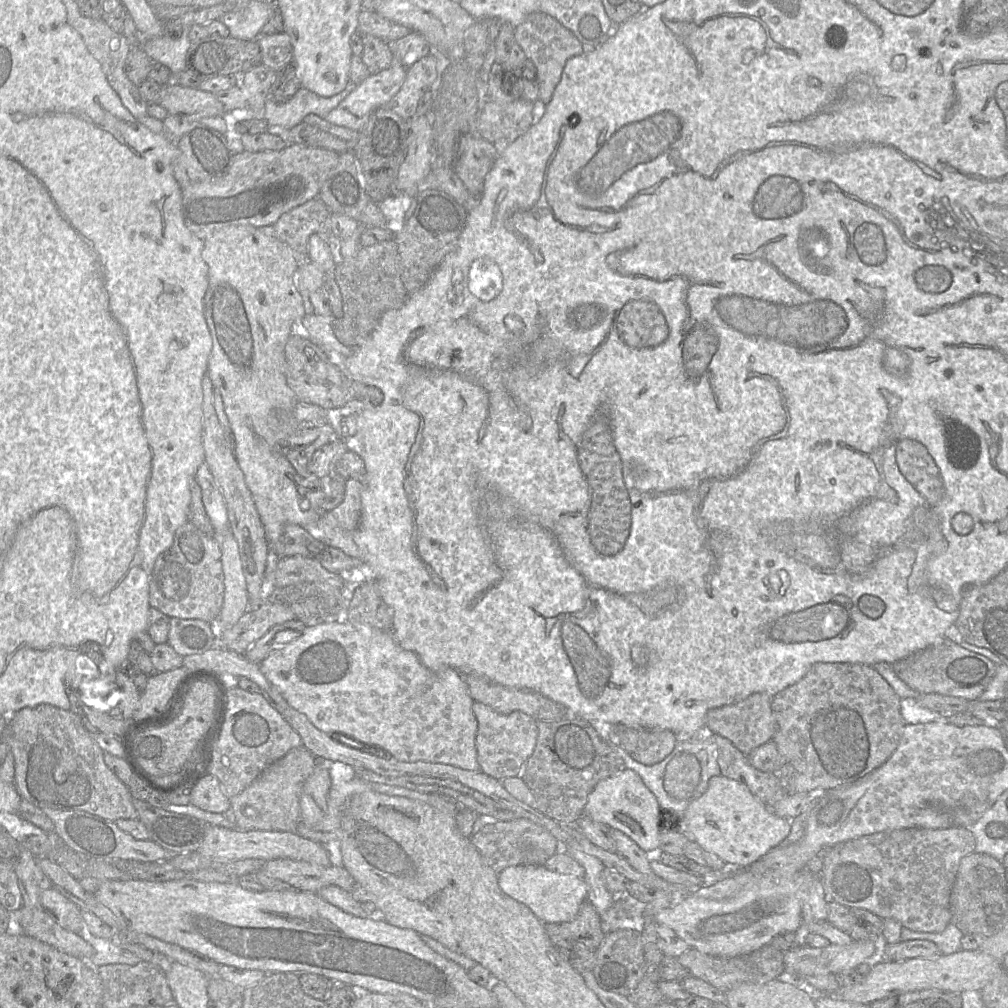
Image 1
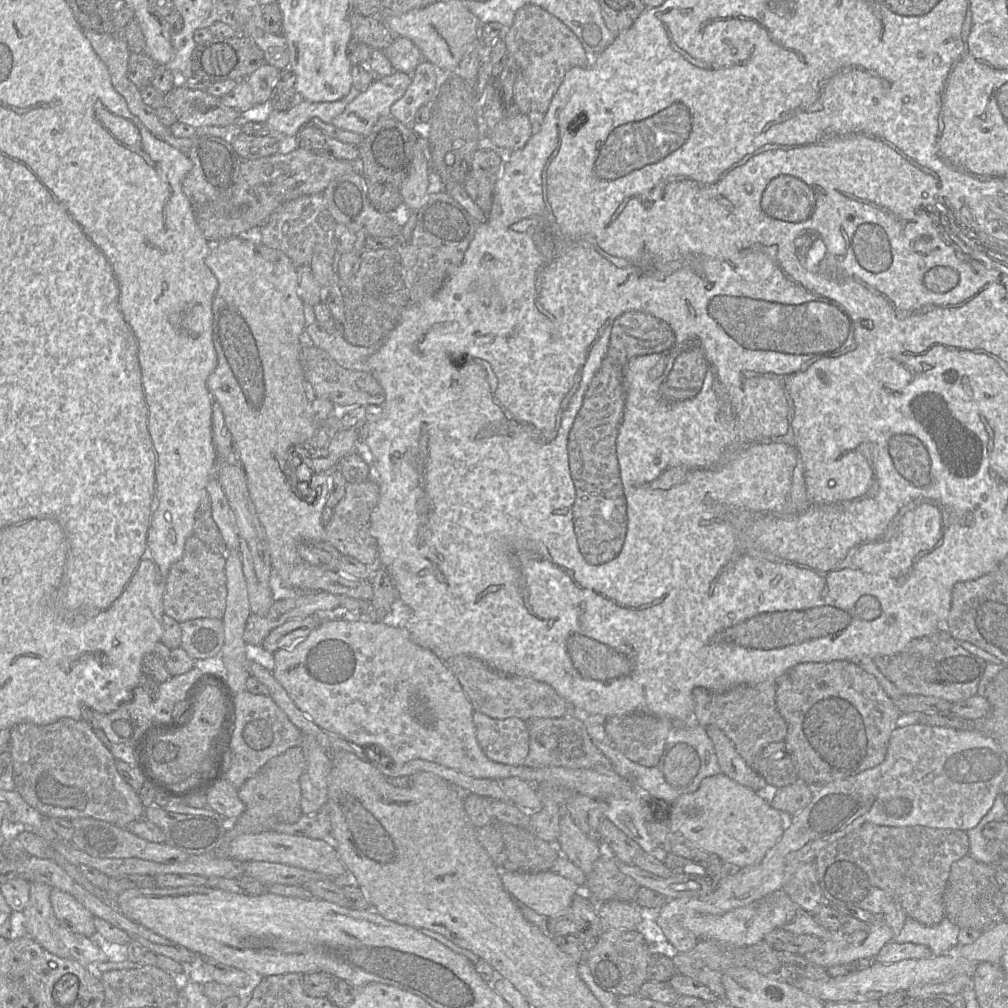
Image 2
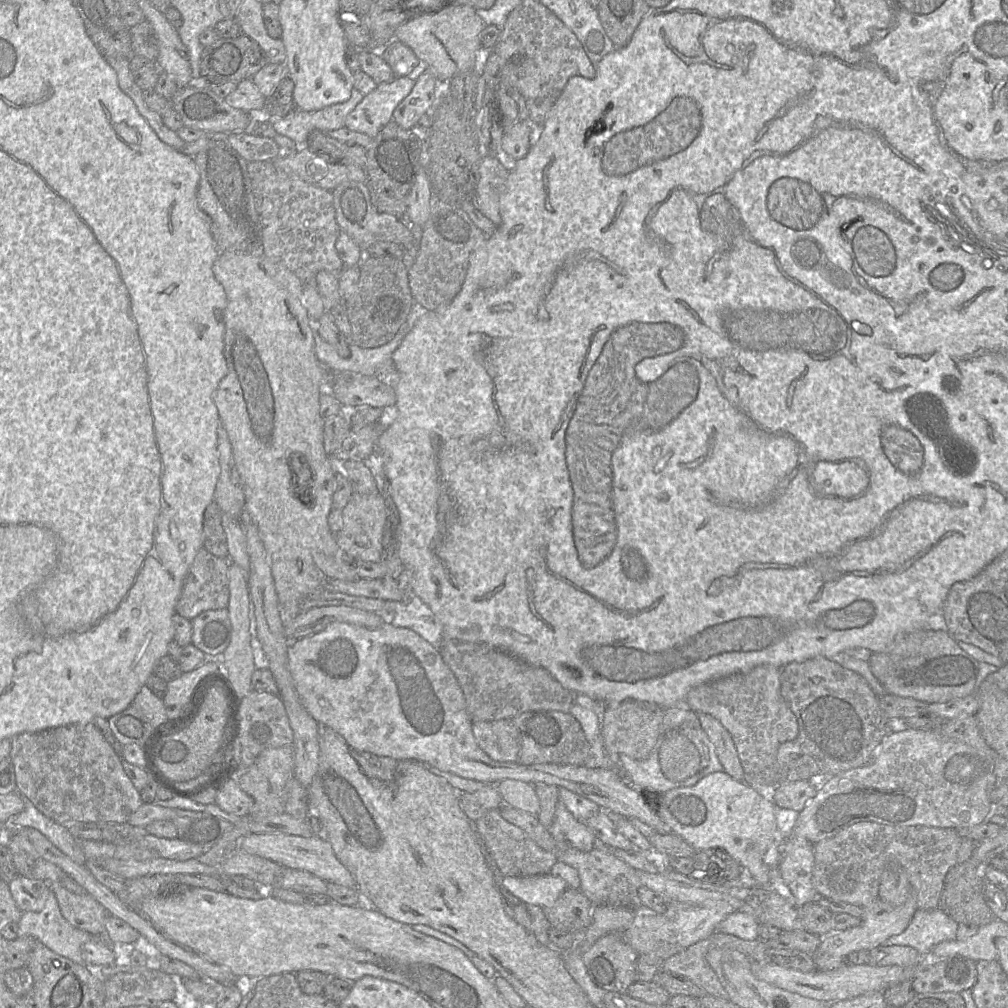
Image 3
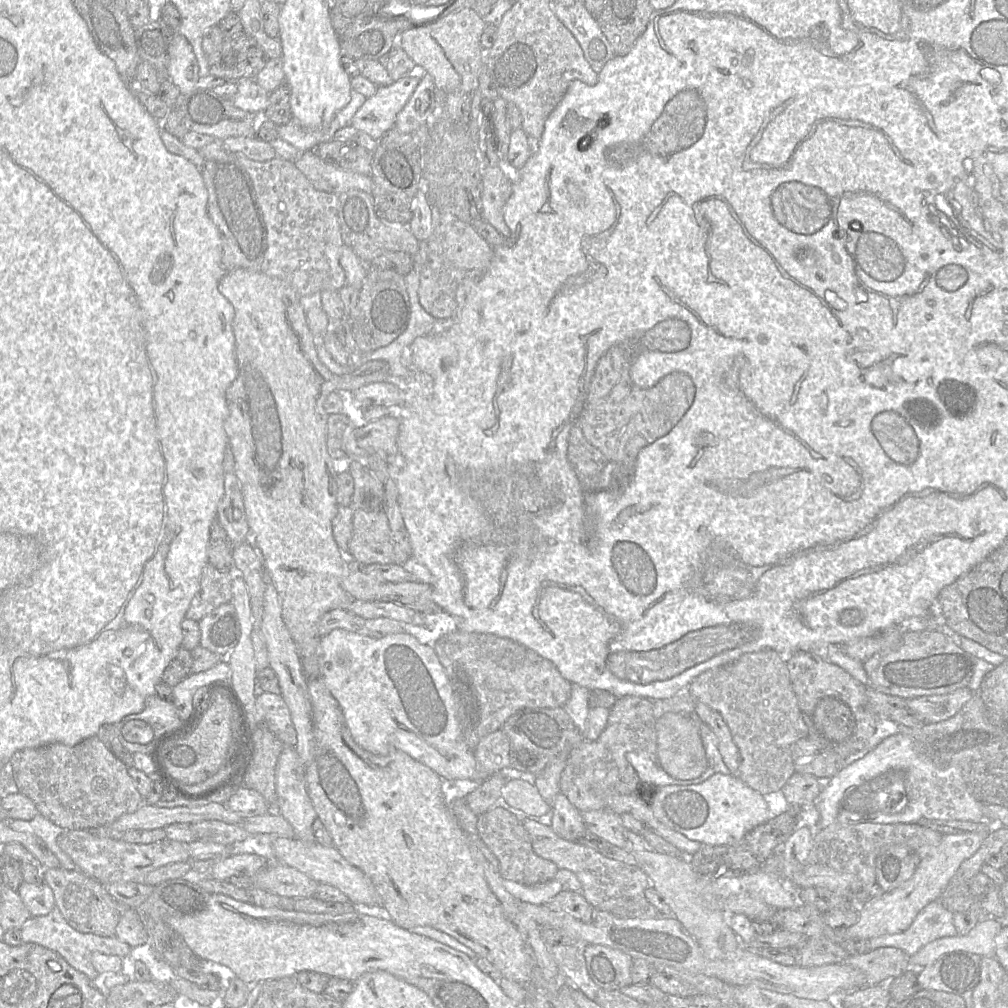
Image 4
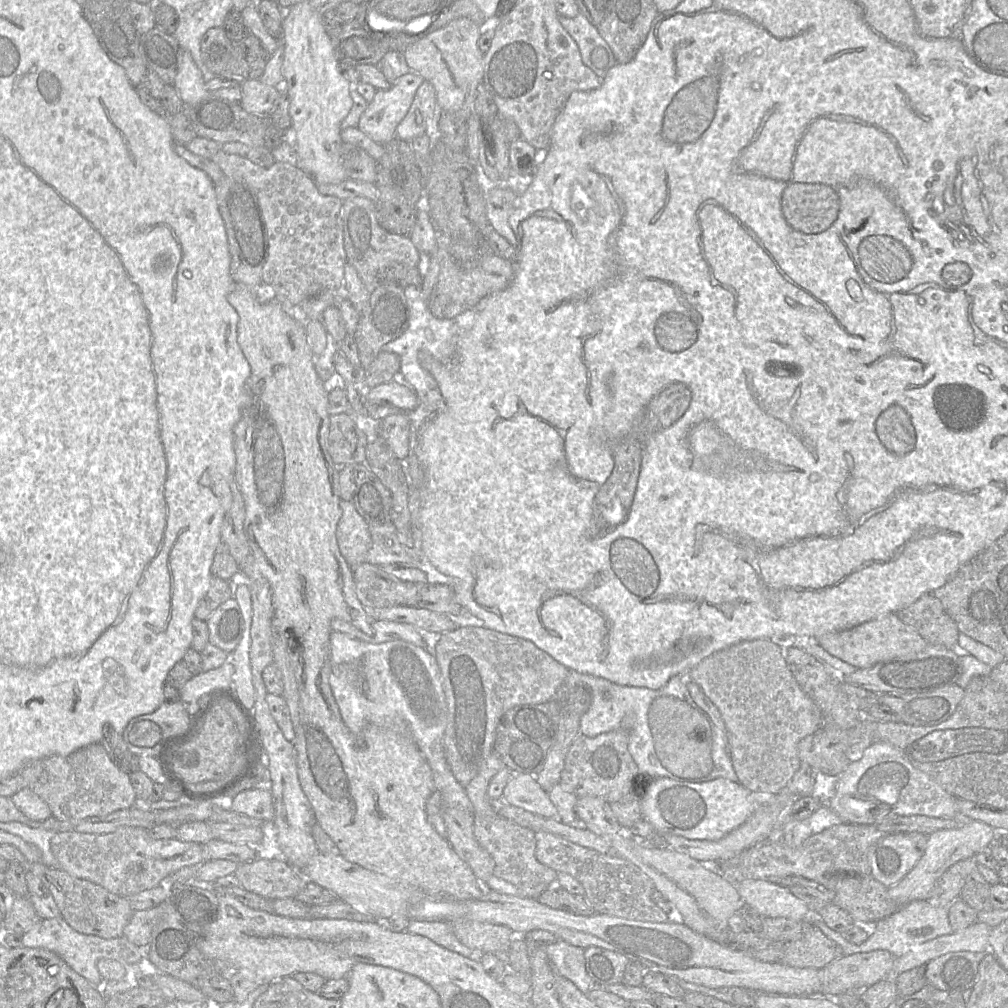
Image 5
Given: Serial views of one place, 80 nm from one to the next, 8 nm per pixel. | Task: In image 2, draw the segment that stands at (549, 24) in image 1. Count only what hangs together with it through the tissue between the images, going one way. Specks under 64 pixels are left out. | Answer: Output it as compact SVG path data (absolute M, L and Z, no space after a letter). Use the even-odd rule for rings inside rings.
M527 4L518 9L513 24L503 32L508 57L512 58L532 92L532 111L543 116L551 99L568 70L587 67L591 57L582 47L578 37L558 18L543 8Z

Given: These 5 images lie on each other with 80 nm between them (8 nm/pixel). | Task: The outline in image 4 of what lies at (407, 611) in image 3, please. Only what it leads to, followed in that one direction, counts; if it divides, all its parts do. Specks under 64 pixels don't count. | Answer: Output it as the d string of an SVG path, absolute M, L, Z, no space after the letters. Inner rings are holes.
M438 611L425 614L424 625L405 622L403 625L404 631L417 638L422 644L434 648L439 638L457 630L456 620L447 612Z

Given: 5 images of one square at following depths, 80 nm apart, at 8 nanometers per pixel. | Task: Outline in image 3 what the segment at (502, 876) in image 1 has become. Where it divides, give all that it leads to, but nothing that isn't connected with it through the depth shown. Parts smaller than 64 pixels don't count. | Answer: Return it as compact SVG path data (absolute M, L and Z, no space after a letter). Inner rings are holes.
M552 874L511 877L502 879L502 885L515 897L530 905L541 908L551 907L564 890L567 883Z

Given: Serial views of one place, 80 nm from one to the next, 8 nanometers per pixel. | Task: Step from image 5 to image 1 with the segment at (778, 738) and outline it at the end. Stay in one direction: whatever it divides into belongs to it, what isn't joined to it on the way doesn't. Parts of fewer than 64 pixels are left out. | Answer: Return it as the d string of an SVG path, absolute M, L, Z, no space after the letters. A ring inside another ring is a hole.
M755 693L739 702L711 709L706 714L705 731L727 738L747 756L755 748L773 739L776 722L771 709L772 698L765 693Z

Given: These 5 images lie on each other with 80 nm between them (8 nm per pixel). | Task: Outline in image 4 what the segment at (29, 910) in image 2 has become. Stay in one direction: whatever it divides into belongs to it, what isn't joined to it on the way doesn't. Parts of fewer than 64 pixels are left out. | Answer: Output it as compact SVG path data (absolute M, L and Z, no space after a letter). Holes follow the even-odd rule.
M56 905L47 915L31 917L21 928L20 932L23 943L35 943L58 953L74 969L85 974L93 982L99 982L101 978L91 961L91 956L94 952L124 958L129 955L132 949L128 944L115 936L101 937L75 930L67 923Z

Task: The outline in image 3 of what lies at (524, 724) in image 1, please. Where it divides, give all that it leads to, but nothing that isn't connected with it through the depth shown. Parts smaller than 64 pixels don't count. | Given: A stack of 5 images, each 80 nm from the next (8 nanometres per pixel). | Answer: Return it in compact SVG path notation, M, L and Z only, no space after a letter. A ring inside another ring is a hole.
M512 720L479 721L472 725L476 743L497 762L516 762L520 750L519 732Z

